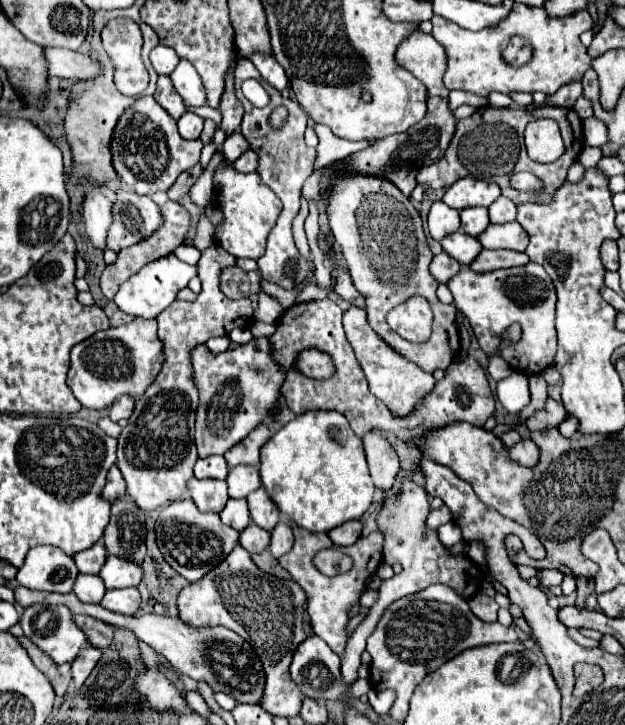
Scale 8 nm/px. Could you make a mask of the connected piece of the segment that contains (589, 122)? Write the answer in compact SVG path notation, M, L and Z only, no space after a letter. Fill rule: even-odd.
M595 116L583 120L583 132L585 132L585 134L583 134L583 136L585 136L585 142L587 142L589 146L601 148L601 146L605 146L605 142L609 140L609 138L607 138L607 126L605 126L601 120L597 120Z

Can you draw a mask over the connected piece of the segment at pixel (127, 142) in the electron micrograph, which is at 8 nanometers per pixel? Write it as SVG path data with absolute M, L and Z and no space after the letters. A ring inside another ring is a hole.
M141 96L137 102L121 116L111 142L113 166L121 180L129 184L137 194L155 194L159 190L169 190L177 176L199 162L203 142L183 140L177 132L177 122L163 110L153 96Z

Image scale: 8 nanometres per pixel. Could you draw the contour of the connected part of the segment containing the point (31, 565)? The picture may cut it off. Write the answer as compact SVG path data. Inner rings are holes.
M35 546L27 552L25 564L19 568L17 582L31 590L67 594L73 588L79 570L73 556L55 546Z

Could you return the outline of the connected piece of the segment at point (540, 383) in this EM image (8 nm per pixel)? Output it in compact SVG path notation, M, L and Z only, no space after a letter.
M541 374L529 378L529 386L531 386L531 404L521 412L521 422L525 422L527 416L531 416L539 408L543 408L545 400L547 400L547 382L543 380Z

